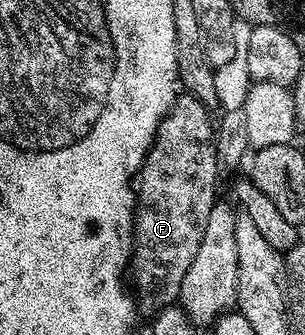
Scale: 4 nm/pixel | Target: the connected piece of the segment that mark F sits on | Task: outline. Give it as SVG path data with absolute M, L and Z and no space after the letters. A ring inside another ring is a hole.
M187 93L181 94L176 104L168 110L168 116L160 123L148 156L140 166L140 172L134 177L139 206L136 208L132 232L130 283L138 296L139 306L143 310L145 307L149 313L155 313L161 307L175 304L179 300L182 277L186 277L186 269L190 269L190 261L194 261L198 245L202 245L206 221L210 217L212 206L218 201L216 178L222 175L222 168L216 158L214 119L208 115L211 115L209 108L202 101Z

